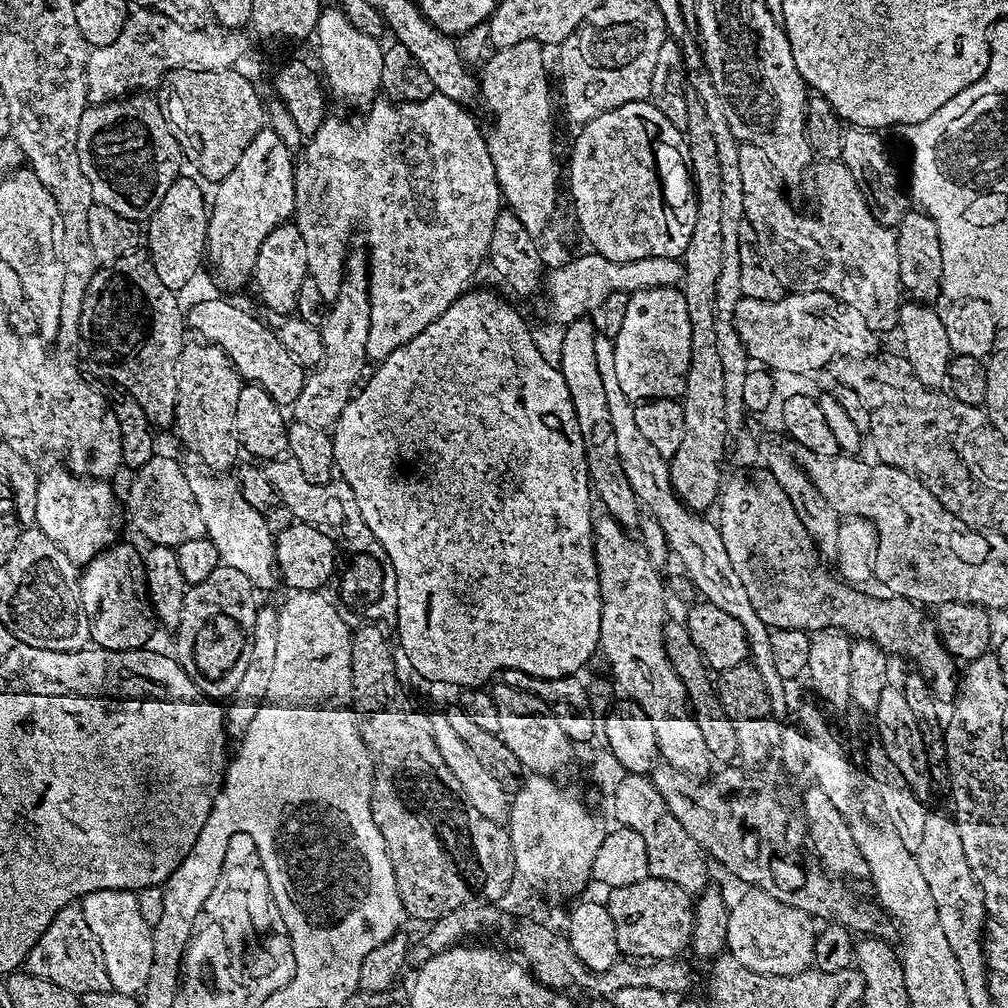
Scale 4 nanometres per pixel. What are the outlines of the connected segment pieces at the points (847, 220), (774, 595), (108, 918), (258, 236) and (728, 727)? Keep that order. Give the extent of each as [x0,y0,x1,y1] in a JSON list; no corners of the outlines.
[[740,143,902,334],[718,466,958,701],[82,890,154,997],[207,126,296,293],[664,623,737,762]]

